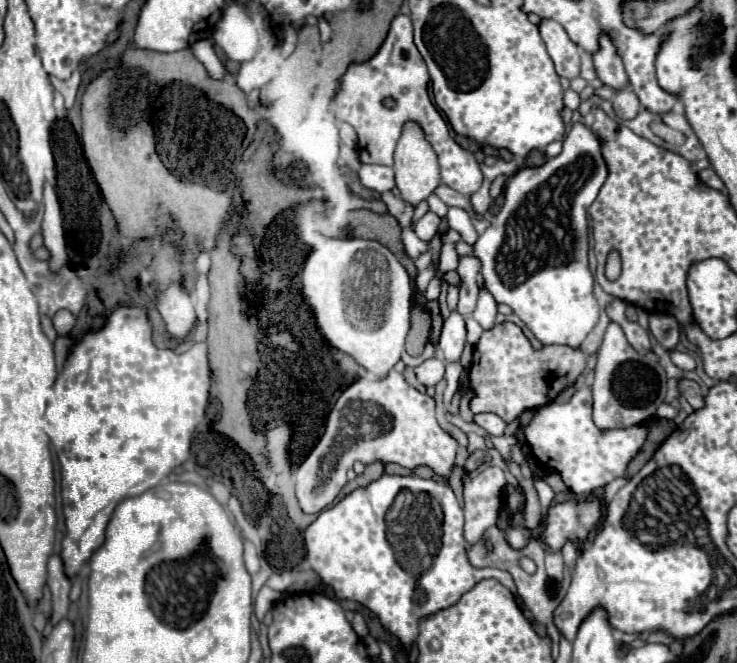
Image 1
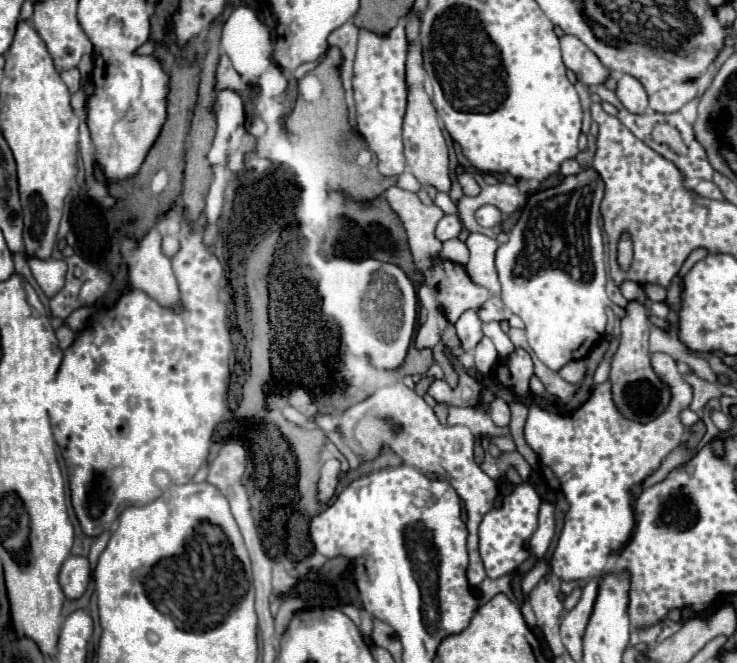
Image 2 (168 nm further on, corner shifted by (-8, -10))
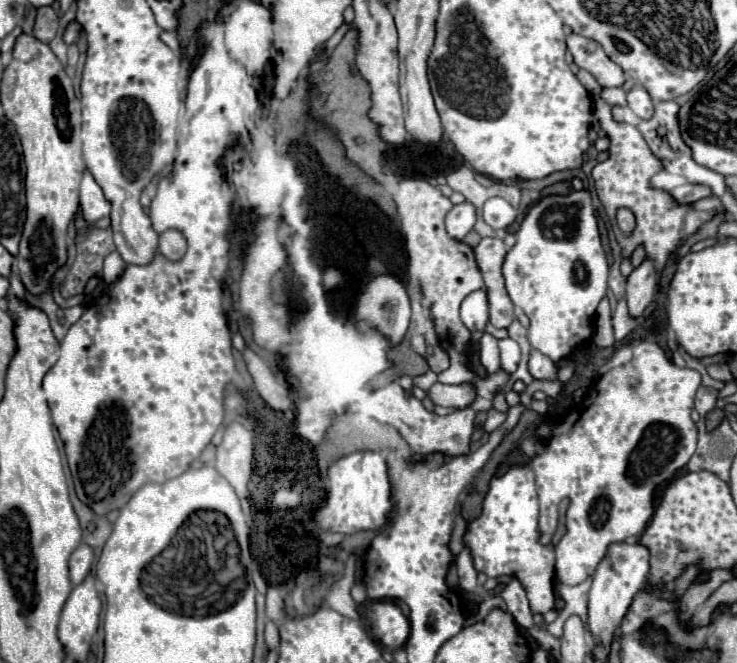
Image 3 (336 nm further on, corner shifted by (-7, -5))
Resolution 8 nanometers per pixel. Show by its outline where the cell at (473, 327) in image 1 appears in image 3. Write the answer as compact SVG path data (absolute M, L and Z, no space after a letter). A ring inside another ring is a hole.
M483 334L481 338L481 350L479 350L479 358L481 364L485 366L487 372L497 372L501 368L501 360L499 360L499 346L497 340L491 334Z

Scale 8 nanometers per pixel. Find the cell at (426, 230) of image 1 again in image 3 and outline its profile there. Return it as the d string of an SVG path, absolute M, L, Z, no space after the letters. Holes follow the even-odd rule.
M469 202L457 204L445 218L445 226L447 226L447 234L451 234L457 240L463 240L467 232L473 230L477 220L477 212L475 206Z

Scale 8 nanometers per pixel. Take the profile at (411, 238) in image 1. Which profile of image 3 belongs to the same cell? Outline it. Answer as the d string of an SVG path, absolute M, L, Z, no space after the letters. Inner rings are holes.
M587 190L571 192L567 196L547 196L529 208L521 228L517 230L517 244L507 252L503 264L503 276L507 284L507 292L515 306L519 306L531 320L529 326L529 342L533 348L549 356L555 364L567 358L577 344L589 340L591 320L597 310L597 304L607 292L607 274L609 264L605 258L605 250L601 246L597 220L593 214L591 194Z

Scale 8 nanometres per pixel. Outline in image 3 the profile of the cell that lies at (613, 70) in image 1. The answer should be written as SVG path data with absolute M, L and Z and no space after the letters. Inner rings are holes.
M633 88L629 94L627 94L627 102L629 102L629 108L643 120L649 120L653 116L653 102L651 102L651 96L647 94L647 90L643 88Z

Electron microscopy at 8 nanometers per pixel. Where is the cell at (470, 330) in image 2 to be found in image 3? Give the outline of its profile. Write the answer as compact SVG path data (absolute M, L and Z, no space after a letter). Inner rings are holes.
M485 290L471 292L461 304L461 320L469 330L483 330L489 320L489 302Z

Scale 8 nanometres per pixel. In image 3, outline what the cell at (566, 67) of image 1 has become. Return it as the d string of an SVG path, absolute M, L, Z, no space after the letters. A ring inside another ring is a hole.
M571 34L571 36L567 36L567 48L573 54L575 64L579 68L591 72L603 88L623 86L623 82L625 82L623 70L605 54L605 50L601 48L599 42L579 36L579 34Z

